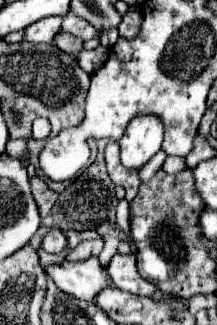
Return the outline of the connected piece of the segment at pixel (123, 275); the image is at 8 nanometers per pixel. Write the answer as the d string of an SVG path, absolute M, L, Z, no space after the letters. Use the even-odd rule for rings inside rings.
M116 253L112 257L112 261L108 263L106 271L110 275L112 285L122 289L122 291L128 291L134 295L152 295L158 291L152 283L148 283L146 279L140 277L132 253L130 255L118 255Z

